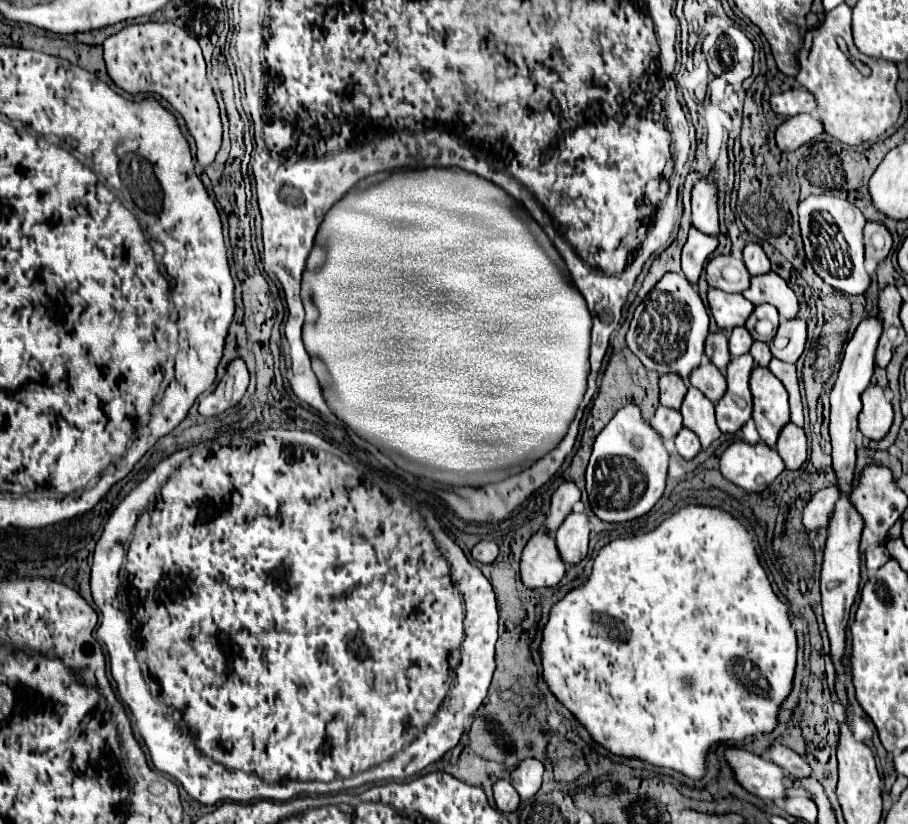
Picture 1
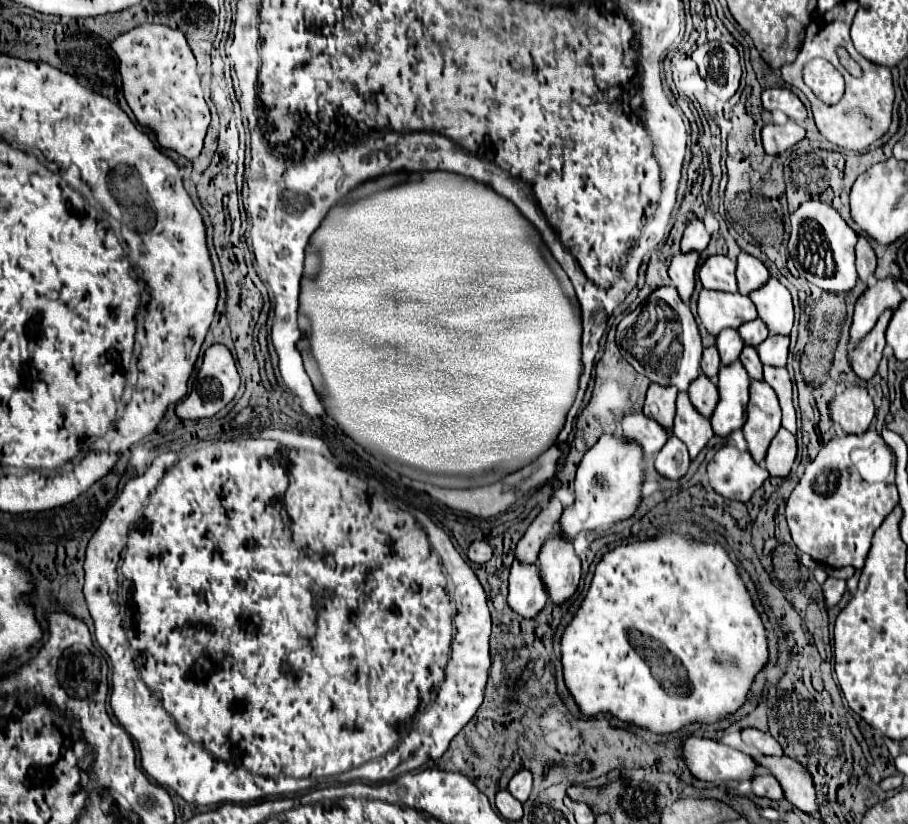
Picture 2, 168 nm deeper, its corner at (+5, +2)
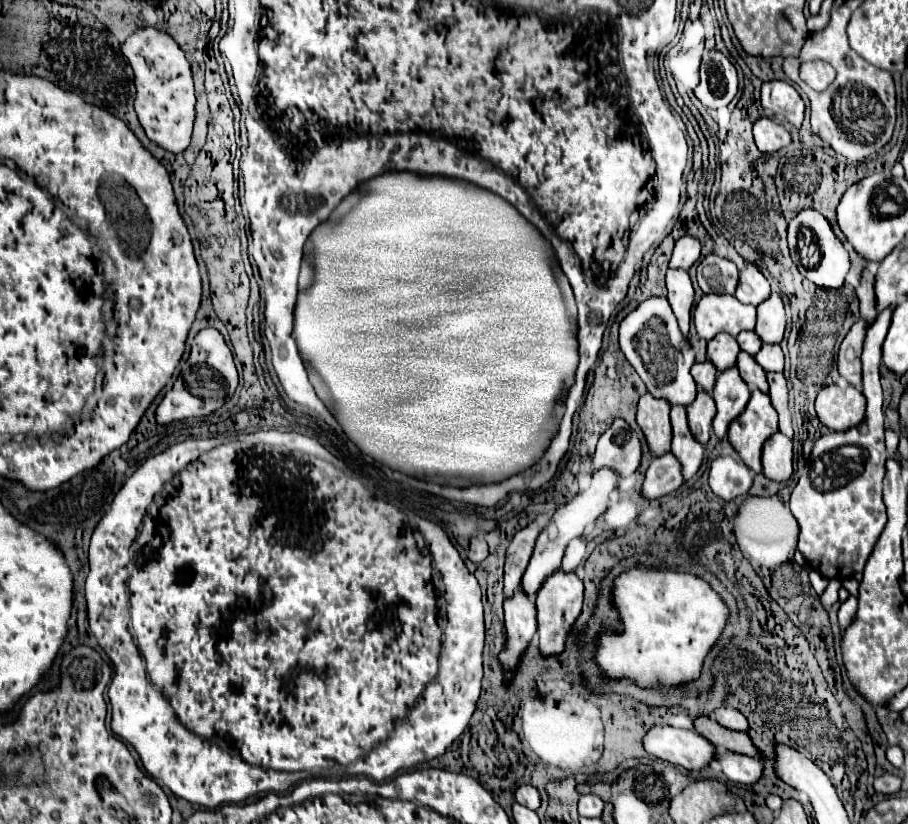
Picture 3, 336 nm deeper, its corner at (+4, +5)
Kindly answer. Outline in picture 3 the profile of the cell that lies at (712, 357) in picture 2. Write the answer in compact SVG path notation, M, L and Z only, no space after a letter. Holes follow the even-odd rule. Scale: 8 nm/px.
M710 360L706 362L700 362L700 364L694 364L692 366L692 378L696 380L696 384L704 390L704 392L712 392L714 388L714 380L716 380L716 368L712 366Z

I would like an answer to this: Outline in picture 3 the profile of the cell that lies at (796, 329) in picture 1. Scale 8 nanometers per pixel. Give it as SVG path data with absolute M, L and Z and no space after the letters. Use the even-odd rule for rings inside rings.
M764 344L754 358L764 368L764 372L782 372L784 370L784 354L778 344Z

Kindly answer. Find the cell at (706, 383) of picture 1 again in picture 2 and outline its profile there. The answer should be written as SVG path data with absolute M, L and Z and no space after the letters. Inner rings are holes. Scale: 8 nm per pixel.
M699 373L695 383L691 383L691 387L689 387L689 397L691 397L691 403L705 417L709 417L719 401L719 391L717 391L717 385L711 379L707 379L707 375Z

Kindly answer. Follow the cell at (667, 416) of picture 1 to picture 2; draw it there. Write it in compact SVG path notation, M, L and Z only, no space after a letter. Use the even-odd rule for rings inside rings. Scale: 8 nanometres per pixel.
M643 413L623 417L621 435L639 443L643 447L644 455L658 453L669 439L667 431L663 431L659 423L647 419Z

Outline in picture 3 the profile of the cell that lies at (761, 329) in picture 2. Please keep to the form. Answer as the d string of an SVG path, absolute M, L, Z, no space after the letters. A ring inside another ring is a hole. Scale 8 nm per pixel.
M740 332L736 336L736 342L740 344L740 350L748 352L750 356L756 356L758 350L760 350L760 346L762 346L762 342L756 336L756 332Z

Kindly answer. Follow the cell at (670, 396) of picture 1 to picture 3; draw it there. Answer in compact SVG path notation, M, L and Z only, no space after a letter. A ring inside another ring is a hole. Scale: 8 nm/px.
M644 394L638 402L636 422L646 436L646 446L652 450L652 456L662 456L670 452L672 426L670 426L670 404L658 400L652 394Z

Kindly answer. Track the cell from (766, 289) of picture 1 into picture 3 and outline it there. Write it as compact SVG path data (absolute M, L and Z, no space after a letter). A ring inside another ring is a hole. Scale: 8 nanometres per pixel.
M772 294L758 306L756 334L764 344L780 344L786 328L786 312L780 294Z

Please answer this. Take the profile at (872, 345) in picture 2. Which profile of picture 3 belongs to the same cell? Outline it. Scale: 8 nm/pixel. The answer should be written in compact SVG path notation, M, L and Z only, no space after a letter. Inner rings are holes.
M858 320L850 332L846 334L846 338L840 344L840 352L838 352L838 372L840 376L852 384L852 386L860 386L860 376L862 376L862 366L860 366L860 354L862 354L862 342L864 342L864 332L870 326L870 322Z

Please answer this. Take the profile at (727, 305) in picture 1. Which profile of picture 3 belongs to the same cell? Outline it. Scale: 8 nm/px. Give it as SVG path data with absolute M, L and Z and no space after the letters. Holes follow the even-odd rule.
M704 294L694 308L694 326L704 340L712 340L720 332L738 336L742 330L754 330L756 308L740 304L734 296Z

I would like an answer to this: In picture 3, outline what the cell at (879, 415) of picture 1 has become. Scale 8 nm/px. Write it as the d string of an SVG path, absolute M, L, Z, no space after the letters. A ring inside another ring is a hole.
M826 386L816 396L818 420L830 430L848 430L864 418L866 400L854 386Z

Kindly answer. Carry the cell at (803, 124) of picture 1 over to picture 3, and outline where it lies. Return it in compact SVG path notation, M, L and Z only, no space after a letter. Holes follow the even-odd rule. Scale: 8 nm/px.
M758 118L754 122L754 142L760 152L770 154L790 144L790 132L774 124L770 118Z

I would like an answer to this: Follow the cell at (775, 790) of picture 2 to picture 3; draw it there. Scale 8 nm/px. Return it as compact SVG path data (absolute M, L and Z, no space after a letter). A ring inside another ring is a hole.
M716 752L716 762L720 764L722 772L732 782L740 784L754 784L762 776L762 764L756 758L740 756L736 752Z

